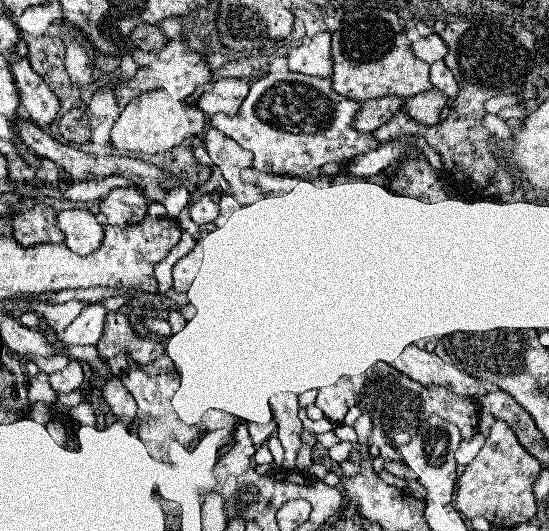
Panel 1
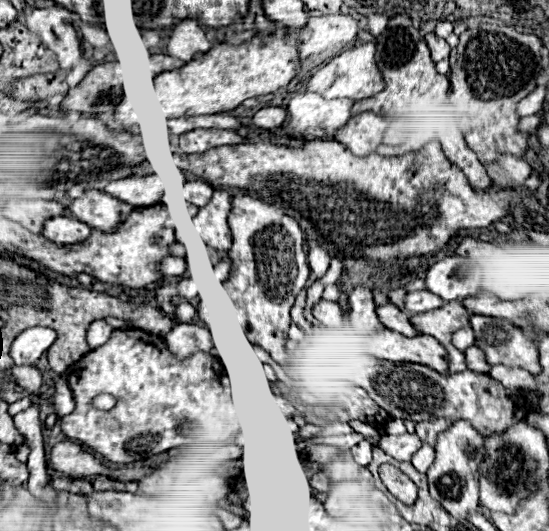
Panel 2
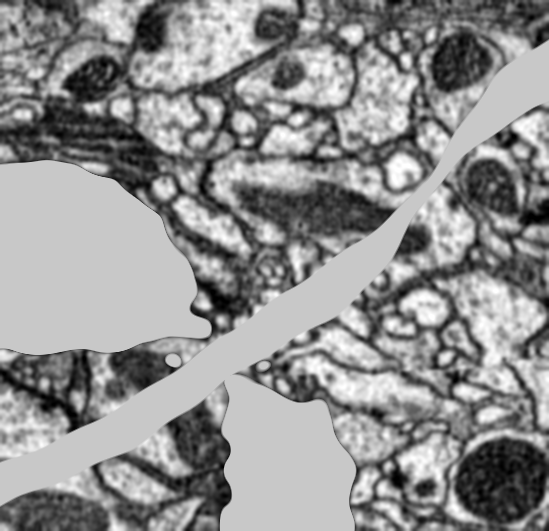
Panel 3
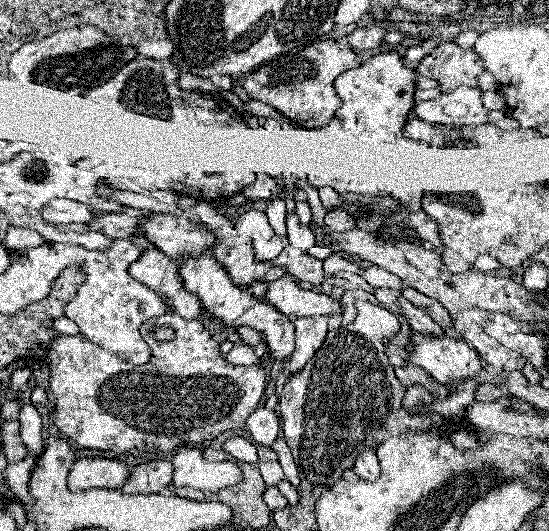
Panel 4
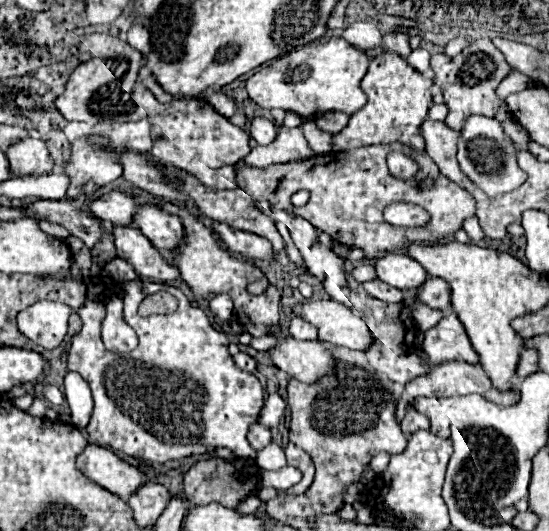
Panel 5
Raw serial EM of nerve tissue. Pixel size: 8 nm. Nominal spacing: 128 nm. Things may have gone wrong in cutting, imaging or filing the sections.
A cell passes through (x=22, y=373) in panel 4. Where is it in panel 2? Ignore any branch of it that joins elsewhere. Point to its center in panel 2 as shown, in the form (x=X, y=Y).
(x=34, y=342)

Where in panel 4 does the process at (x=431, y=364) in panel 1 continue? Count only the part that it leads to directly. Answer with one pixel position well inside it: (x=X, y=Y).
(x=285, y=296)

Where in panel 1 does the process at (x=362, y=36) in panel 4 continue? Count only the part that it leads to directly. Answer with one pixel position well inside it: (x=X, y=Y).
(x=430, y=49)

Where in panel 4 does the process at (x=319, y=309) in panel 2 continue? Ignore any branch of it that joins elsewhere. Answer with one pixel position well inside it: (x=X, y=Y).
(x=311, y=335)

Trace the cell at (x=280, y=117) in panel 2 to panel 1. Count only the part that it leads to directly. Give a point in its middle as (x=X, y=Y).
(x=226, y=97)

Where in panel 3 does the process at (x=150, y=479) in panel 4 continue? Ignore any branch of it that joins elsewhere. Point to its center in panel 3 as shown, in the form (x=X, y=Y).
(x=168, y=525)

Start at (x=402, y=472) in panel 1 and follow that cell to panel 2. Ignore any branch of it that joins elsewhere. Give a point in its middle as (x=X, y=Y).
(x=427, y=432)

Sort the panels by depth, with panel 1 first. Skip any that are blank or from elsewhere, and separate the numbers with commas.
1, 2, 3, 5, 4

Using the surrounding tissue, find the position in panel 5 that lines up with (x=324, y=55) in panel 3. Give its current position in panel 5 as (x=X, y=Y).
(x=335, y=54)

